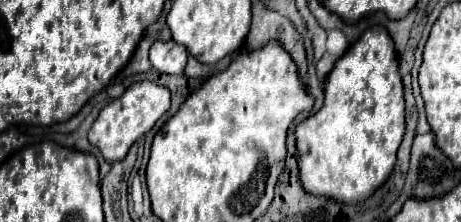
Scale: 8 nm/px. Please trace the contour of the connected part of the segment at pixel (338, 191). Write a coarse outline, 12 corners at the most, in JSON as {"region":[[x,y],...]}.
{"region":[[386,28],[334,64],[296,130],[298,178],[340,204],[370,198],[404,136]]}

